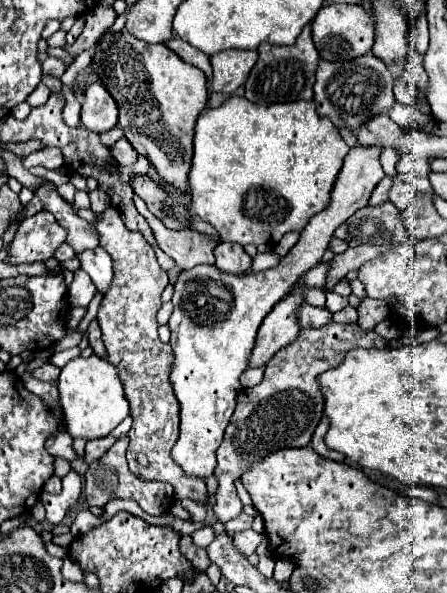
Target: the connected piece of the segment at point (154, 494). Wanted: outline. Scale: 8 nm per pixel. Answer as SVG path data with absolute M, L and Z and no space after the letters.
M125 436L125 438L117 440L99 460L89 464L89 470L85 474L85 498L87 498L89 508L91 506L103 508L109 500L123 498L123 500L135 500L151 516L165 514L167 510L171 510L171 506L175 502L173 486L169 482L153 482L153 480L147 482L147 480L139 480L137 476L133 476L133 472L129 472L127 460L125 460L127 444L129 444L129 438Z

